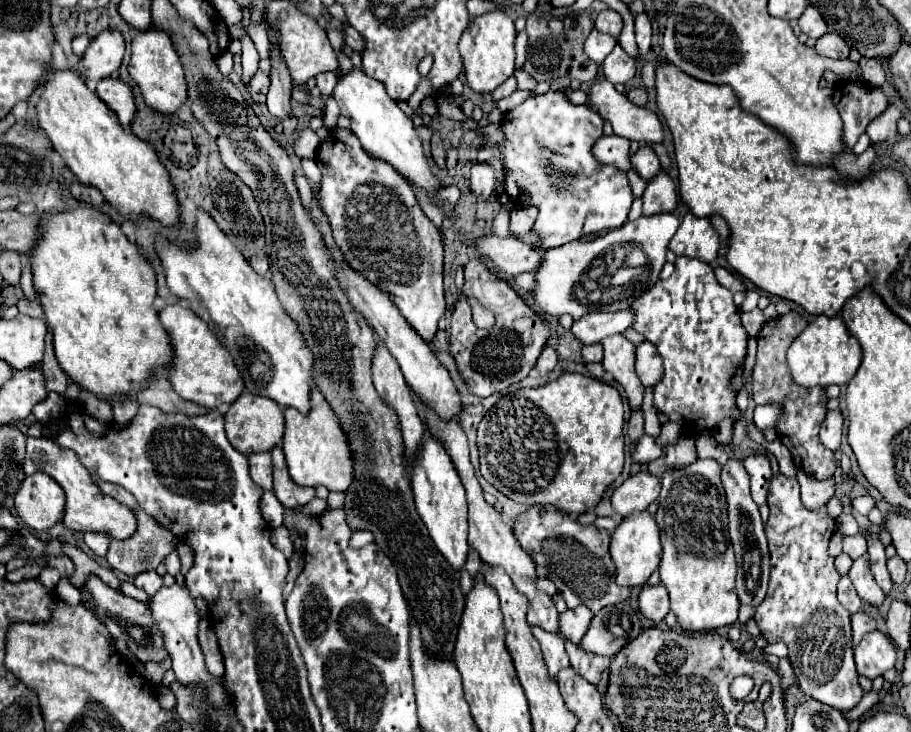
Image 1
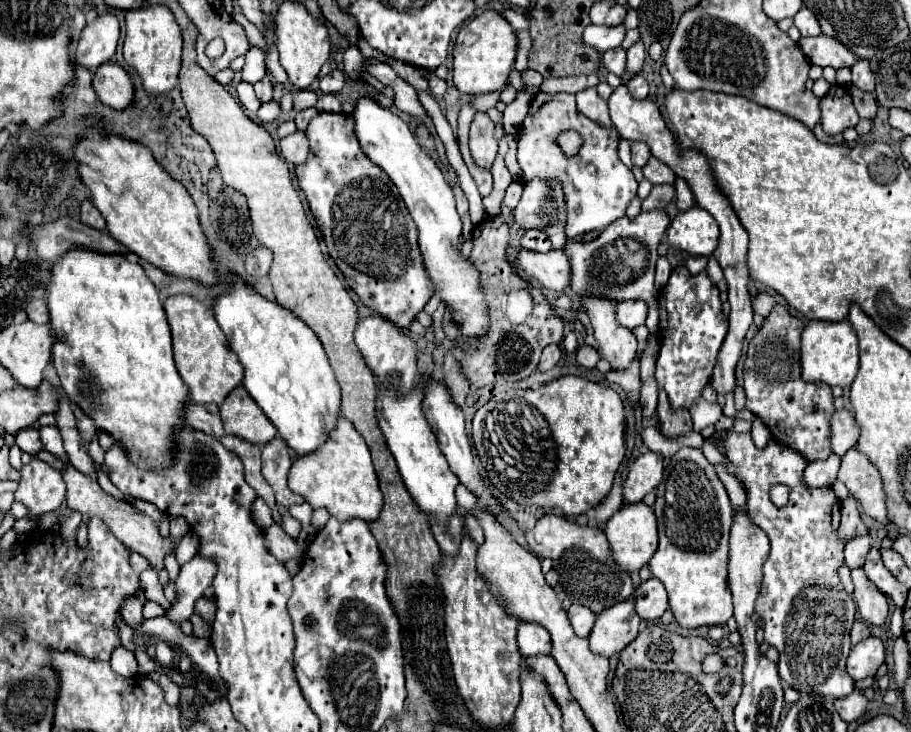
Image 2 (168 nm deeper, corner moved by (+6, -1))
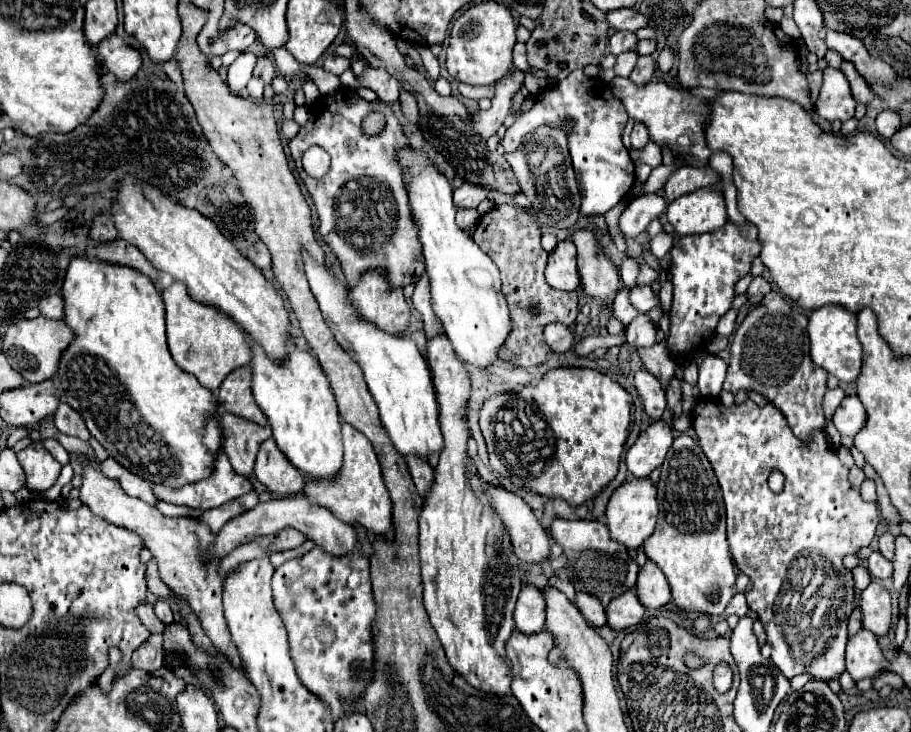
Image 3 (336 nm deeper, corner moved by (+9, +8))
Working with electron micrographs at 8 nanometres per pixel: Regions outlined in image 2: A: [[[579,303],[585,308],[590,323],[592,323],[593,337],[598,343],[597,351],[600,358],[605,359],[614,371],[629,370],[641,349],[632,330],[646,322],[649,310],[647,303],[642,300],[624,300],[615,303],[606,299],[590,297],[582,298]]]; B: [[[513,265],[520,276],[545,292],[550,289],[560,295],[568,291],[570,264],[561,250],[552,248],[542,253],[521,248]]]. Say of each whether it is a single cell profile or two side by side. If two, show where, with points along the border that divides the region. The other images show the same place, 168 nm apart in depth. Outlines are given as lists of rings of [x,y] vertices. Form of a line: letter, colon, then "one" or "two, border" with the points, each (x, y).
A: two, border (616, 303), (614, 305), (614, 318), (620, 325), (631, 330)
B: one

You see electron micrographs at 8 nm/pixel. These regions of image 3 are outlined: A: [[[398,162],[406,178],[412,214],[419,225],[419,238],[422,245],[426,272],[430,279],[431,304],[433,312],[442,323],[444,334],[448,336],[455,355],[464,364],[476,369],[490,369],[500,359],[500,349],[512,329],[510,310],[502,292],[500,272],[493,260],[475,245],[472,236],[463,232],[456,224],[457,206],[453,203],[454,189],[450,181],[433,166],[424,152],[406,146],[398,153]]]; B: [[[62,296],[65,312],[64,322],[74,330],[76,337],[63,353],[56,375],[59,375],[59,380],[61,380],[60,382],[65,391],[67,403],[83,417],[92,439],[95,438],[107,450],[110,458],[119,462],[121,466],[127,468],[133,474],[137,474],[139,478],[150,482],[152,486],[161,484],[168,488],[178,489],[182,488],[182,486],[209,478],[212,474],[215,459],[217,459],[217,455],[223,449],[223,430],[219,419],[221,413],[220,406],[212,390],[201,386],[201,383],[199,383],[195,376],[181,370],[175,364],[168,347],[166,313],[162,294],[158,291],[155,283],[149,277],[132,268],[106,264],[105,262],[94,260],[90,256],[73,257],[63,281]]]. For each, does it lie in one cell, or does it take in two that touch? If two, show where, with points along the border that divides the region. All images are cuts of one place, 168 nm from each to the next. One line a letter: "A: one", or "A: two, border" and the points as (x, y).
A: one
B: one

